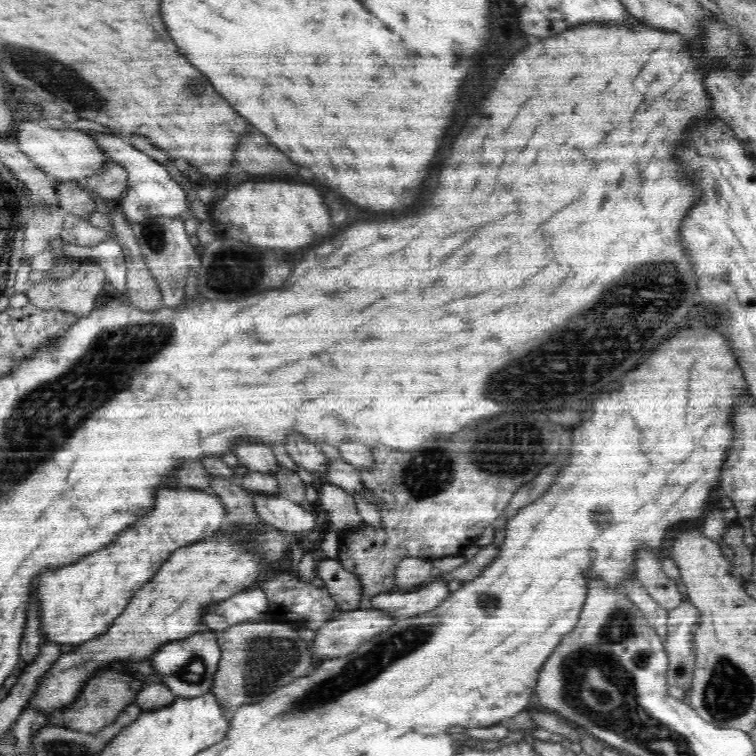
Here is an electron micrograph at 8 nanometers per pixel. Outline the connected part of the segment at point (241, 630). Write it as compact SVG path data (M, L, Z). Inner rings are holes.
M278 621L236 623L218 634L217 641L221 656L211 692L227 716L231 716L239 706L258 703L294 679L306 676L315 661L309 643L290 624Z

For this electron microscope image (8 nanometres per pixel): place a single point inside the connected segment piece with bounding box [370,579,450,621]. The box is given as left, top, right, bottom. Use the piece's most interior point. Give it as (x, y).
(398, 604)

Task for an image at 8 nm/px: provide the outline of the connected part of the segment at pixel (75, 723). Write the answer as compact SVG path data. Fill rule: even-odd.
M115 670L95 673L83 686L78 700L70 708L63 710L64 727L92 734L102 731L112 724L128 705L134 704L140 690L144 689L146 684L146 681L136 679L136 675L116 673Z

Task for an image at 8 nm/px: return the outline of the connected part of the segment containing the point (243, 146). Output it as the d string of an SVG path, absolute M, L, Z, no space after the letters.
M258 132L246 136L238 144L236 164L250 174L274 174L276 170L284 170L284 174L298 172L298 166L294 166L276 146L268 146Z

